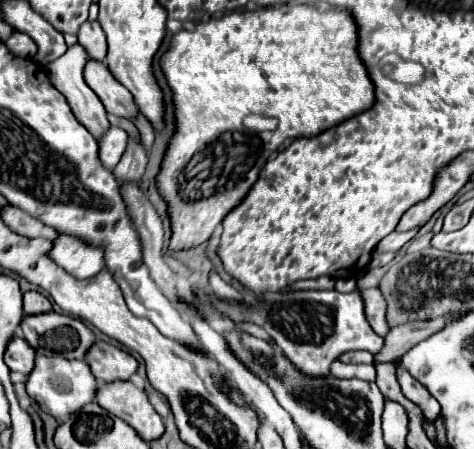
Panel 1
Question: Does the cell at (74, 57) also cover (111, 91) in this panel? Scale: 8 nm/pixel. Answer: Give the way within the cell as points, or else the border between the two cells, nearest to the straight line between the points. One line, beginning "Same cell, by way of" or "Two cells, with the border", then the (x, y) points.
Two cells, with the border (88, 59), (87, 65), (84, 67), (85, 82), (99, 97), (108, 113)

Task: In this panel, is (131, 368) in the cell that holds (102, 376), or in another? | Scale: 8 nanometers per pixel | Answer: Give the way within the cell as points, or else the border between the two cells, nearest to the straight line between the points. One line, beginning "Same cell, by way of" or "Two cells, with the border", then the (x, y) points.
Same cell, by way of (112, 365)

